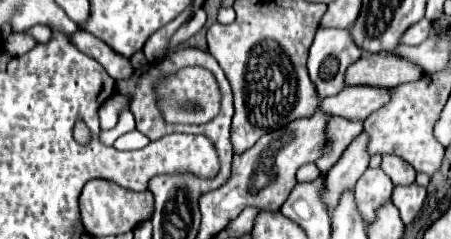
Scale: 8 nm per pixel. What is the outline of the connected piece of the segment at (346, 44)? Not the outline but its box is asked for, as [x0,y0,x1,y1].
[308,26,362,98]

